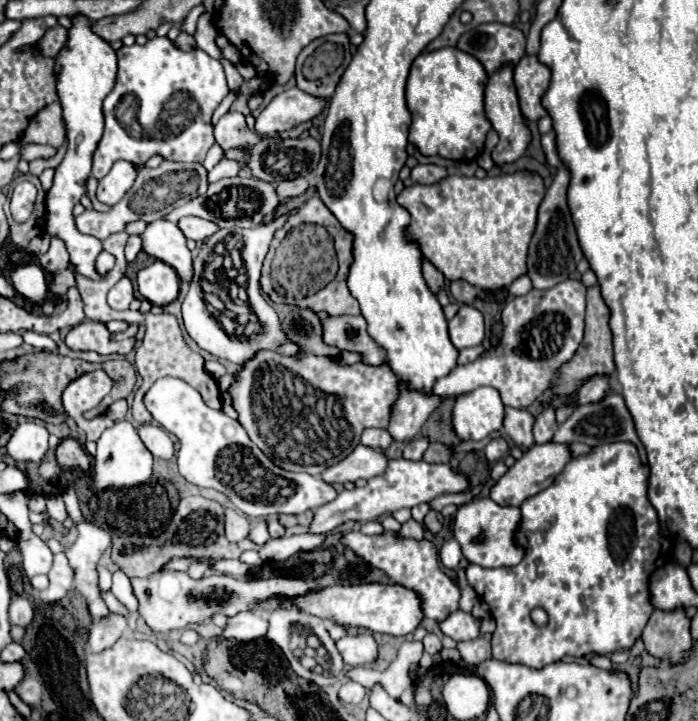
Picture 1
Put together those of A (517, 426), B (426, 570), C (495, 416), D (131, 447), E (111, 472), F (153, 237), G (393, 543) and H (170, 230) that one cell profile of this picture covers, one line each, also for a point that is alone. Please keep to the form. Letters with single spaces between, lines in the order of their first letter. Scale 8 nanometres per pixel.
A
B G
C
D E
F H

